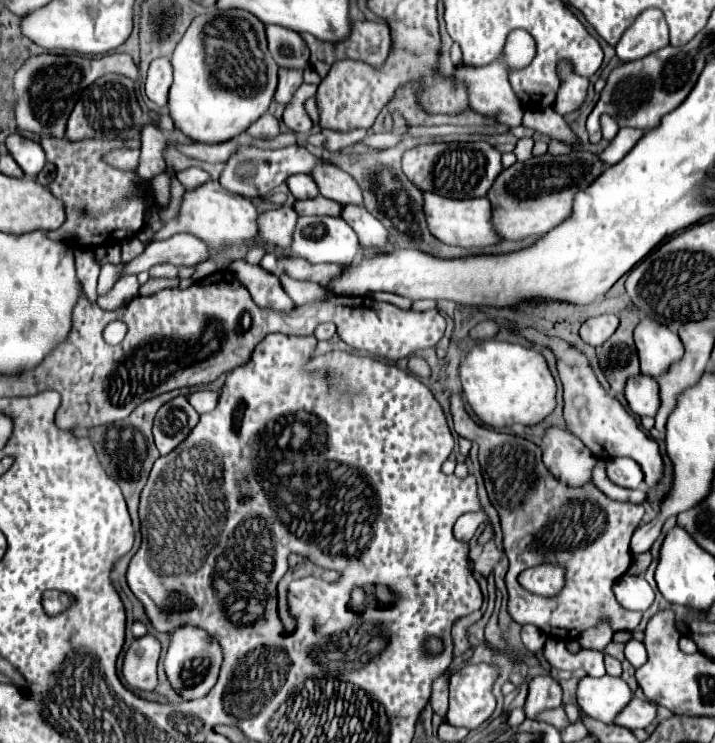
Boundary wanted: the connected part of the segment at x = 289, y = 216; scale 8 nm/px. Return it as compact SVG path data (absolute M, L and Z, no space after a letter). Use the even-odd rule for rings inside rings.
M280 207L270 209L266 213L258 215L258 235L266 243L274 243L278 247L290 245L290 231L294 231L298 215L292 207Z

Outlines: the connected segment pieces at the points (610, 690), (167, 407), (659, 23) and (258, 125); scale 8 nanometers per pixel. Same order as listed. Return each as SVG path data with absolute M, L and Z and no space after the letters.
M582 677L576 689L578 707L592 719L612 723L614 715L626 707L632 699L632 691L620 677Z
M184 395L164 403L156 413L152 429L160 455L168 455L174 447L178 447L194 429L198 419L200 415L194 411Z
M648 9L638 15L632 27L615 46L616 56L623 62L641 59L669 44L669 29L661 12Z
M264 113L256 123L252 123L252 127L248 129L248 135L252 139L276 139L280 135L280 123L274 115L270 113Z

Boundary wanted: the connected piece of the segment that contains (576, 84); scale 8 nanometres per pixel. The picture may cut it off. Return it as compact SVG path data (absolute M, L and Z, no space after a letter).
M560 63L558 69L562 75L562 87L558 91L558 103L554 103L554 109L560 115L566 115L582 105L588 91L588 79L574 75L570 63Z

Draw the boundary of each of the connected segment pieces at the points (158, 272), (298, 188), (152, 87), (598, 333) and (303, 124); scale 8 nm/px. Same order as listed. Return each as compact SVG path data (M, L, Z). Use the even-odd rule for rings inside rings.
M158 263L154 267L150 267L150 277L178 277L178 269L170 263Z
M292 175L288 181L286 181L290 193L296 197L296 199L310 199L310 197L316 197L318 195L318 187L314 183L314 179L310 175Z
M166 57L154 59L148 69L148 77L144 81L144 91L150 101L154 101L158 107L166 107L168 103L168 91L172 85L172 65Z
M598 315L584 321L584 325L580 327L580 337L584 339L584 343L598 347L606 339L610 339L616 329L618 329L618 315Z
M302 83L298 87L298 91L294 93L292 101L286 105L284 109L284 115L282 115L282 121L286 123L288 129L292 129L294 133L308 133L312 129L312 119L308 117L306 109L304 109L304 103L306 99L310 99L312 95L316 93L316 85L308 85L308 83Z

